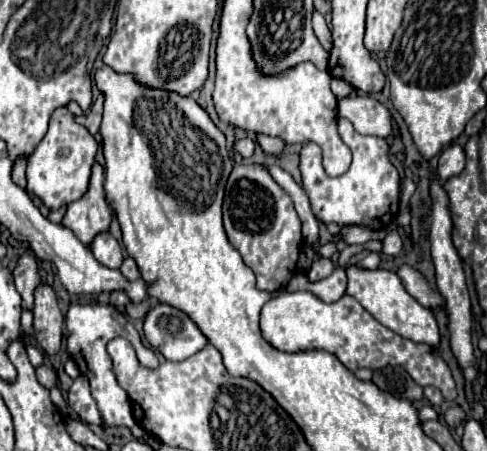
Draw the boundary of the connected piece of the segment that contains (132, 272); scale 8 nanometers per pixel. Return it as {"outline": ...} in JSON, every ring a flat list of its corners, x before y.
{"outline":[[126,257,126,259,124,259,124,263,120,265,120,271,122,271,122,275,124,275,128,281,140,279,140,271,138,271,136,261,134,261,132,257]]}

